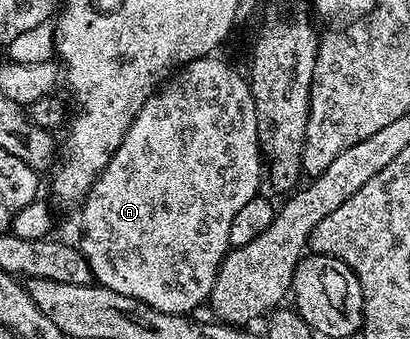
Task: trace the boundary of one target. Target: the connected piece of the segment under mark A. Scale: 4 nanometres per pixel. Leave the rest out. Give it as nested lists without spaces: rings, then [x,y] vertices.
[[[210,56],[191,60],[180,71],[173,75],[164,86],[152,94],[143,104],[139,116],[131,124],[131,128],[123,136],[119,148],[111,156],[107,168],[93,182],[89,195],[85,198],[81,210],[81,239],[79,245],[85,258],[89,261],[89,267],[93,272],[96,285],[111,288],[111,292],[123,292],[123,296],[131,296],[159,312],[168,314],[192,315],[202,305],[208,303],[209,293],[215,284],[215,278],[224,261],[225,255],[229,253],[229,237],[231,236],[231,224],[235,221],[239,208],[247,204],[247,200],[258,197],[257,190],[263,186],[263,155],[261,144],[257,141],[257,117],[255,116],[255,100],[251,96],[248,77],[241,74],[229,62],[217,58],[221,56]]]

